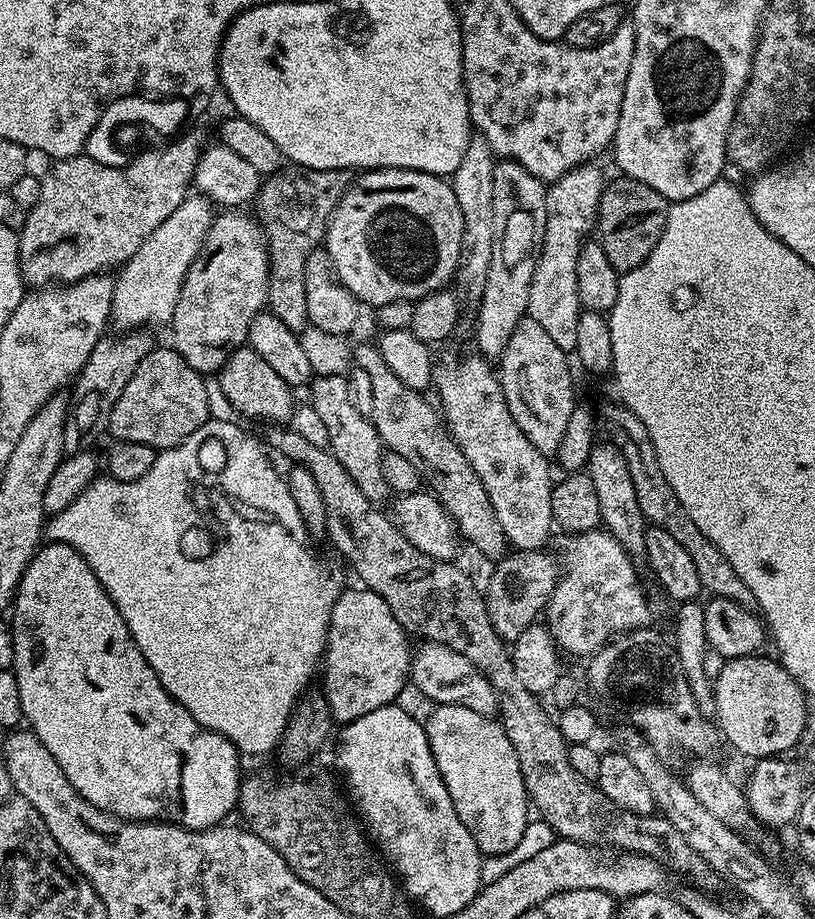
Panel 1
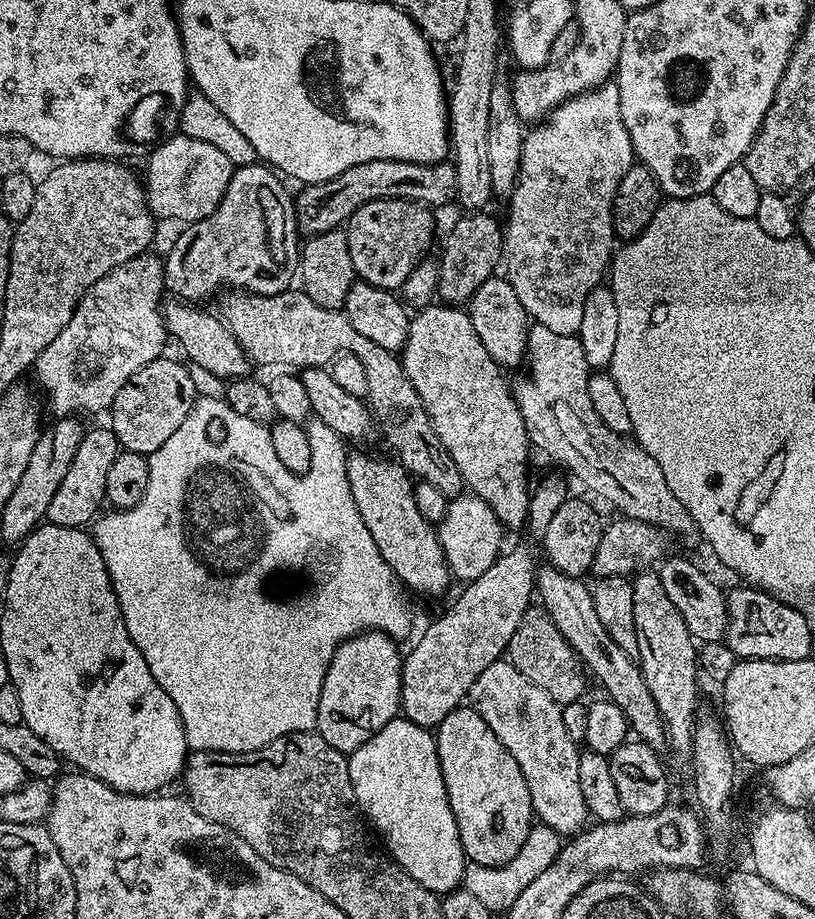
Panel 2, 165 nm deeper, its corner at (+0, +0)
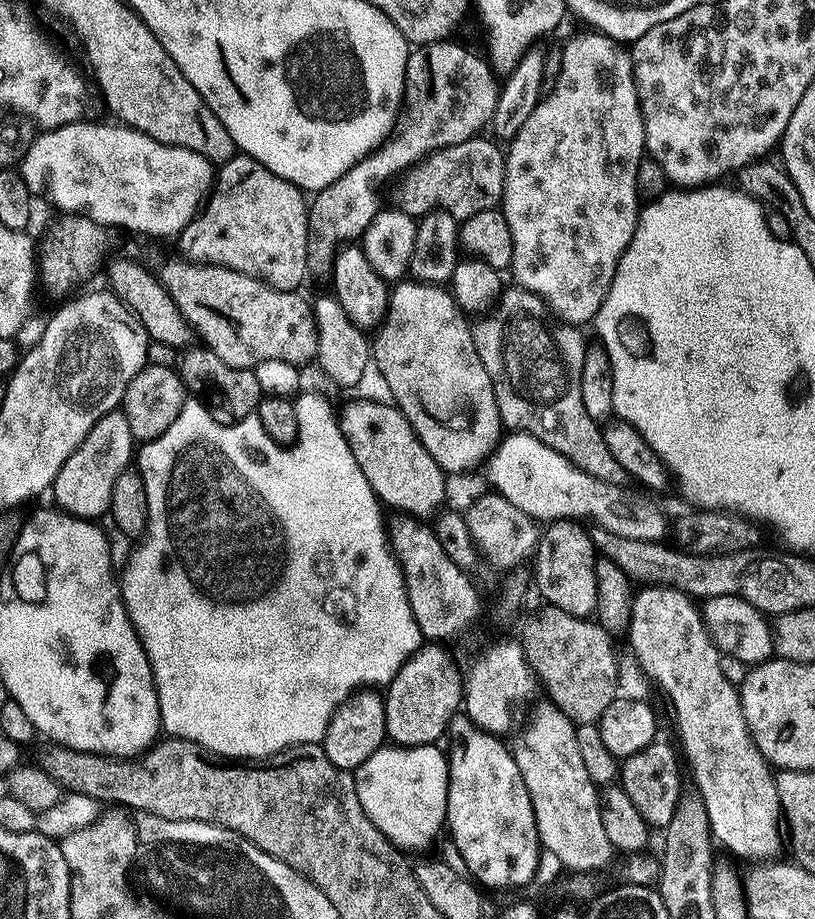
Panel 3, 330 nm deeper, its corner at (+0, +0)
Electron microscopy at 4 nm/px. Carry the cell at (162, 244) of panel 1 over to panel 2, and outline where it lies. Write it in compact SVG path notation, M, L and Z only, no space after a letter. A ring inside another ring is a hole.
M141 254L130 258L130 262L122 262L122 266L114 266L114 270L110 270L110 274L106 274L102 278L98 278L98 282L94 282L94 286L90 286L90 290L80 299L80 305L74 310L74 314L70 318L70 322L66 322L66 326L62 330L62 334L58 334L58 338L54 338L54 342L50 342L50 346L46 346L46 350L42 350L42 354L37 358L34 365L34 373L36 372L36 380L40 383L39 391L48 395L48 404L56 411L57 417L74 416L79 417L80 412L104 412L107 413L112 406L112 399L118 394L118 390L122 390L122 386L126 386L126 382L130 382L130 378L134 374L138 374L138 370L142 370L142 366L146 366L150 362L161 359L164 348L164 340L166 341L166 329L164 327L164 313L162 311L162 299L160 295L165 295L164 287L164 261L158 255Z

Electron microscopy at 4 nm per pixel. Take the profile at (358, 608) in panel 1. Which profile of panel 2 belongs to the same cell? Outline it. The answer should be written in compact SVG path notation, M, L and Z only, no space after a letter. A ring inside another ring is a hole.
M359 632L357 636L351 636L349 640L343 640L336 645L330 666L326 670L326 678L322 682L322 694L318 698L318 718L316 719L315 731L319 732L334 750L350 754L362 746L386 722L397 719L401 711L400 687L402 678L400 669L402 667L402 652L399 652L397 641L393 640L384 632Z

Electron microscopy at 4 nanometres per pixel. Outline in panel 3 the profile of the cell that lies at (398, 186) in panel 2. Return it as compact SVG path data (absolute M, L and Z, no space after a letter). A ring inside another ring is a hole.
M483 135L473 136L461 144L440 148L410 168L400 192L399 211L419 218L435 208L442 208L458 222L463 222L474 214L482 214L482 210L497 207L504 198L505 153L495 139L484 139Z

